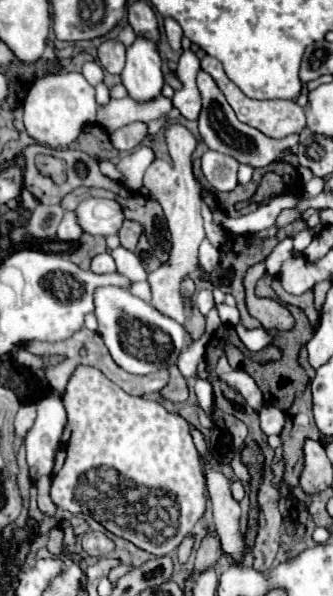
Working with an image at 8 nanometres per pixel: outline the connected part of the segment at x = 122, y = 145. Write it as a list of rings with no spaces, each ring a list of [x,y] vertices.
[[[135,122],[135,124],[131,124],[131,126],[125,126],[125,128],[121,128],[121,130],[115,130],[115,132],[111,134],[111,142],[113,142],[113,146],[115,146],[117,150],[127,152],[127,150],[131,150],[133,146],[137,146],[145,136],[147,136],[147,126],[145,126],[143,122]]]

